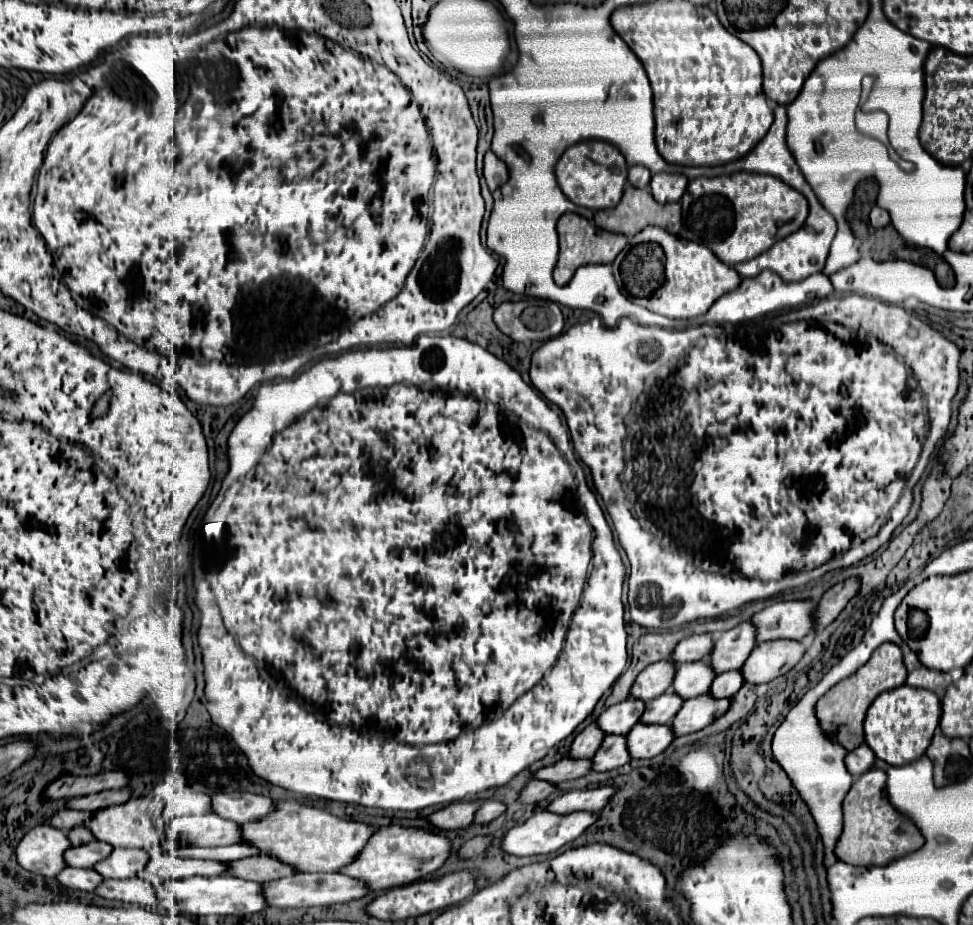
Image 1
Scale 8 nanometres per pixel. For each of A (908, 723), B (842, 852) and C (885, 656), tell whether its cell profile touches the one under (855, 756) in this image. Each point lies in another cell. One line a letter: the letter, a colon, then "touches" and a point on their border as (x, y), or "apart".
A: touches (870, 749)
B: touches (863, 773)
C: touches (856, 747)

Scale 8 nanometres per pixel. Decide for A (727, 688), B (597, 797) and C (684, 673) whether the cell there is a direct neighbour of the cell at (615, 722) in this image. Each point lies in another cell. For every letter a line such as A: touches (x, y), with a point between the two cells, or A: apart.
A: apart
B: apart
C: apart

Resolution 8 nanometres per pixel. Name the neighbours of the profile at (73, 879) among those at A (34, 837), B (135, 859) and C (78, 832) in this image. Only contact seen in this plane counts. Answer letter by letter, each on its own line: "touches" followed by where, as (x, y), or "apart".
A: touches (57, 873)
B: touches (98, 872)
C: apart

